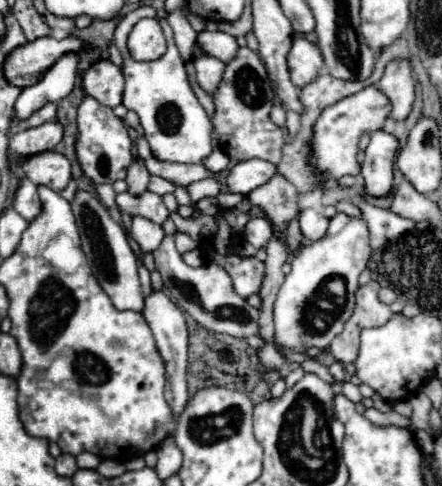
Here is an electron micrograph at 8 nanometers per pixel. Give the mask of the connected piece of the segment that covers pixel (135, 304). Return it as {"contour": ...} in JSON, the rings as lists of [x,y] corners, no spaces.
{"contour":[[[86,191],[76,193],[72,201],[72,211],[80,229],[80,241],[82,241],[82,249],[86,253],[88,265],[92,269],[92,275],[104,289],[104,293],[110,297],[110,301],[118,311],[126,311],[126,309],[142,311],[144,297],[142,297],[142,287],[138,277],[138,265],[136,265],[134,253],[130,251],[128,239],[124,237],[122,227],[110,219],[110,213],[100,203],[100,199],[96,199]]]}

